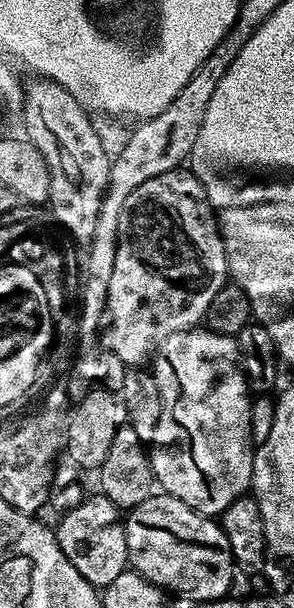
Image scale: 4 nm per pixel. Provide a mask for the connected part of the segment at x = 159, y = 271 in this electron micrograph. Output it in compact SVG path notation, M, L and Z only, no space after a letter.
M191 169L171 170L162 176L138 184L126 196L118 215L118 240L114 252L114 272L100 321L98 342L107 353L118 356L129 368L140 368L159 351L160 345L174 332L191 330L205 321L214 296L229 281L228 257L220 223L206 192Z

